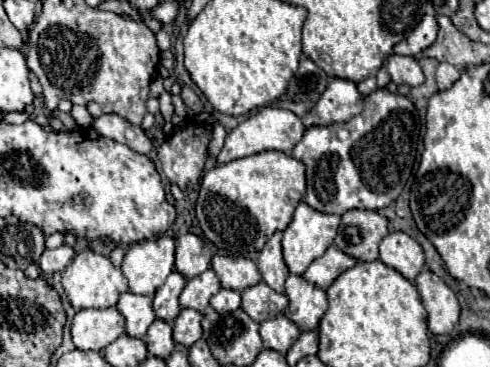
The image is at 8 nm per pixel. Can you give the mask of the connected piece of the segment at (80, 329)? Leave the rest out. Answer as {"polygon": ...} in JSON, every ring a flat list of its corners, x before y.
{"polygon":[[113,306,107,310,79,310,73,318,71,336,79,350,103,350,125,332,125,318]]}

